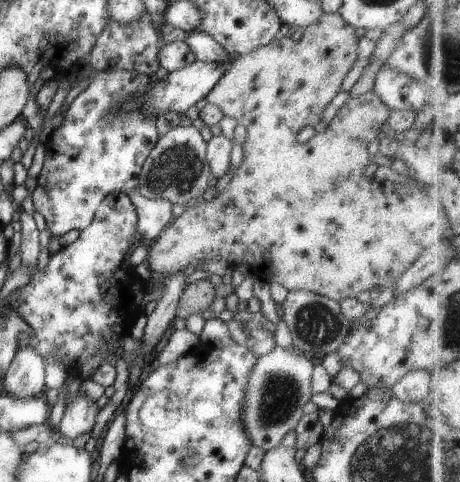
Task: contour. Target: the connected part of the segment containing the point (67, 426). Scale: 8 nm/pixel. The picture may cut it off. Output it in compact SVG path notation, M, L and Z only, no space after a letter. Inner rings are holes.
M82 392L74 396L74 402L66 406L64 416L58 428L58 435L70 438L77 443L80 436L90 432L96 422L98 414L98 404L88 400Z

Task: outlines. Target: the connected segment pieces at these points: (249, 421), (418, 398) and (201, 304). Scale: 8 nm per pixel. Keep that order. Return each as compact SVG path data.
M276 344L268 354L258 355L258 360L248 376L244 404L240 410L240 420L244 432L252 438L252 446L268 451L281 444L281 440L304 416L304 406L310 402L314 386L310 382L316 360L298 351L288 352Z
M412 370L404 374L396 384L391 386L391 392L402 402L416 403L429 399L431 374L426 370Z
M206 279L188 284L180 297L175 318L184 320L192 314L201 314L204 310L208 310L214 302L215 294L214 284Z

